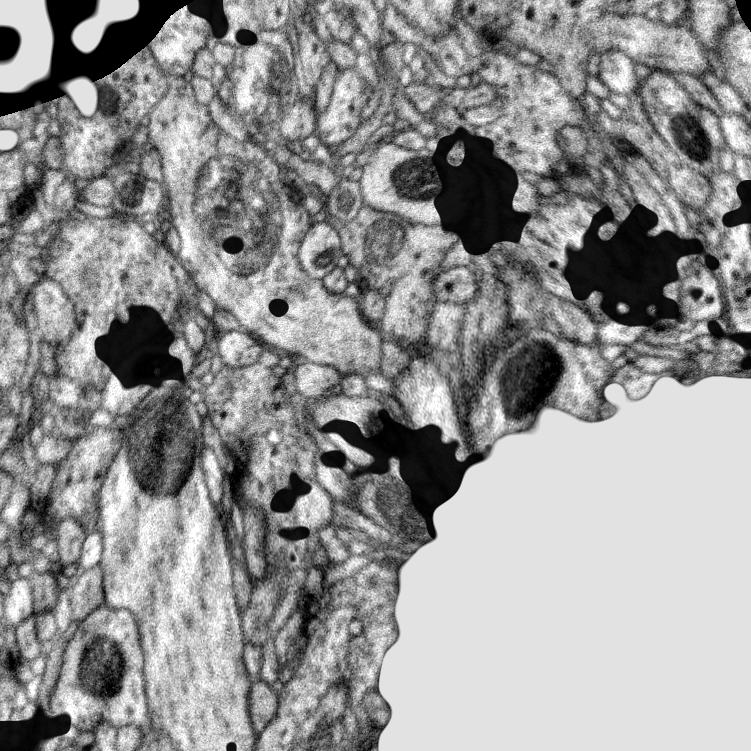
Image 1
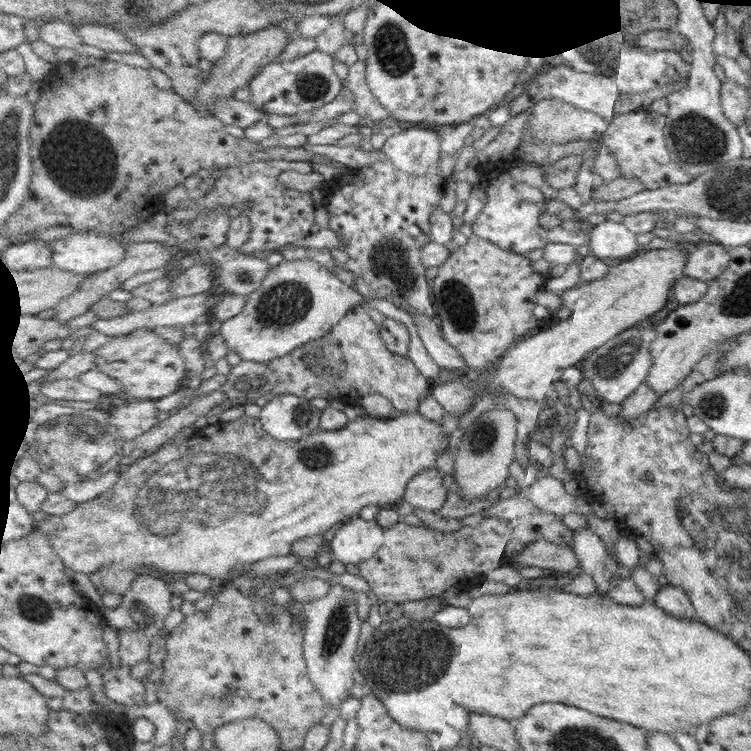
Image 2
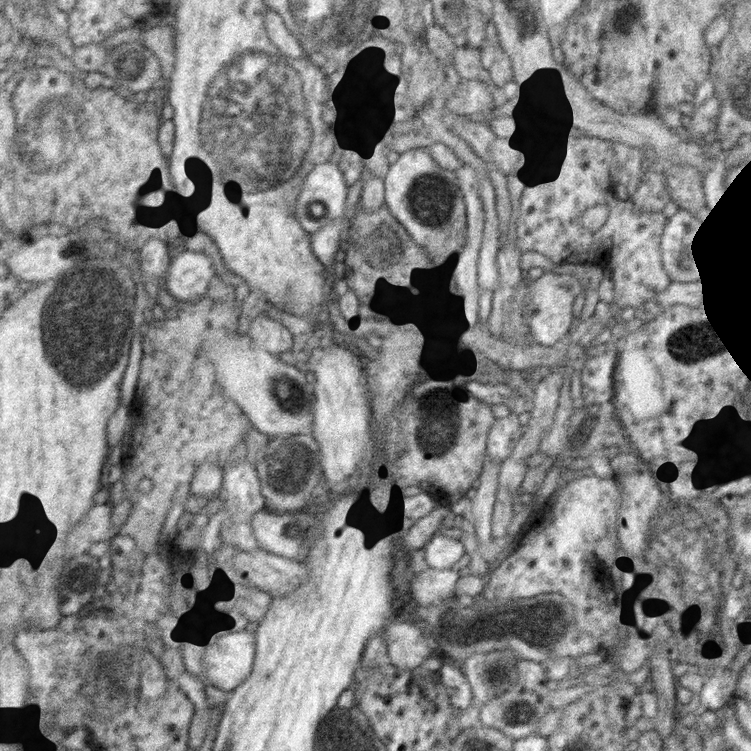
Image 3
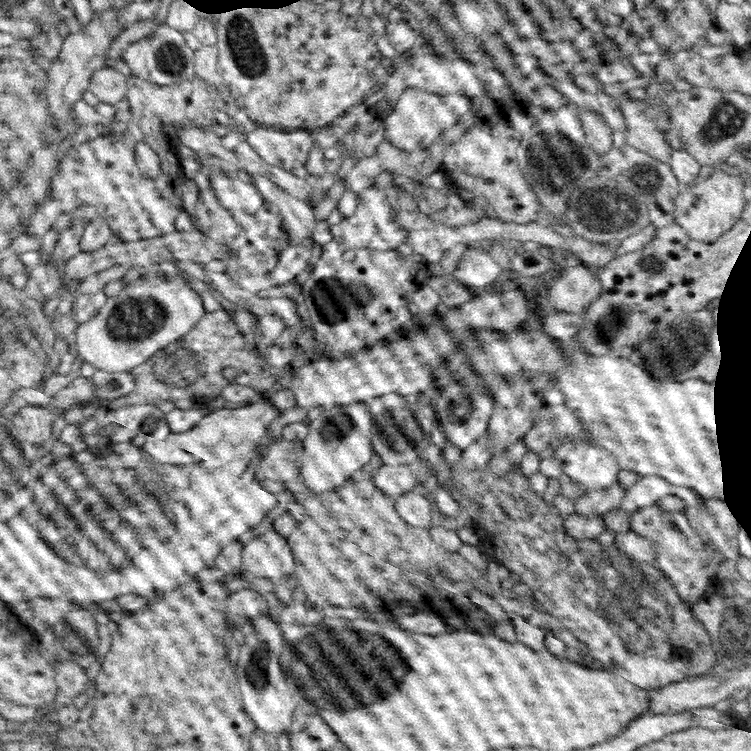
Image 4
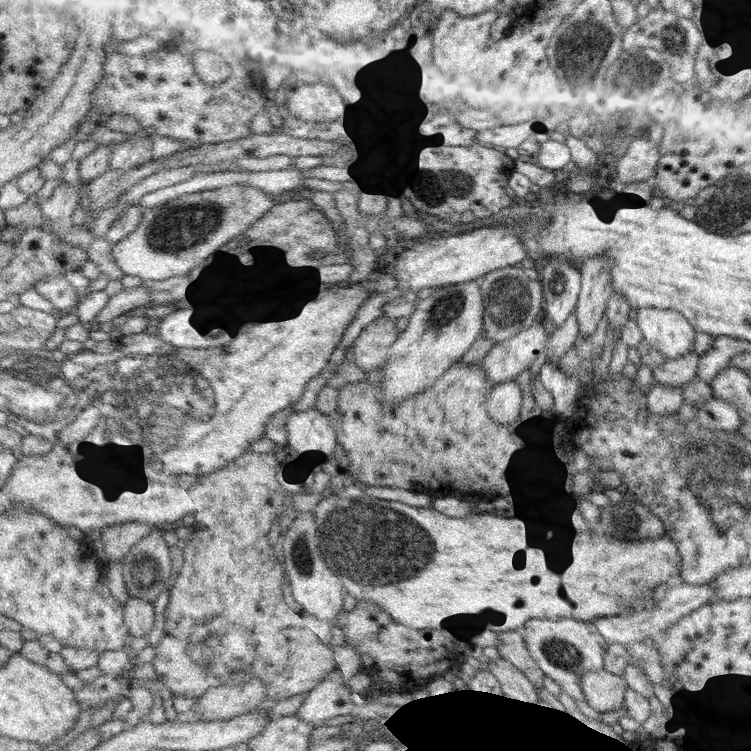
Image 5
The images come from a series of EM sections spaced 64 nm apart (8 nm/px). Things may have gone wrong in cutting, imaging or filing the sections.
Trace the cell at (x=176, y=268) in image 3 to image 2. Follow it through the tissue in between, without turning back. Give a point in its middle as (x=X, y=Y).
(x=358, y=541)

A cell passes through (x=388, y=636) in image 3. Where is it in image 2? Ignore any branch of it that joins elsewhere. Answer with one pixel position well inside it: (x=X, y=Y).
(x=707, y=261)

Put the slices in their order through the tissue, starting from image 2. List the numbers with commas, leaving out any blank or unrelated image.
2, 1, 4, 5, 3

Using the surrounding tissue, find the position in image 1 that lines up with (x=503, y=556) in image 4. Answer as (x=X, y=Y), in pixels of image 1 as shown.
(x=313, y=633)

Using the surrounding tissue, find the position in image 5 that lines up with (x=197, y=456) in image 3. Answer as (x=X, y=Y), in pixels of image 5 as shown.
(x=481, y=421)

